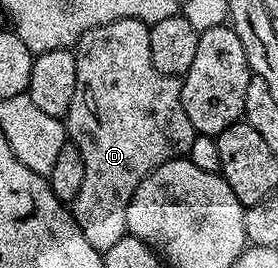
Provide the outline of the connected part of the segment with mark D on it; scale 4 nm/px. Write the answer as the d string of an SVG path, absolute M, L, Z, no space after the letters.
M125 18L124 20L112 20L112 24L100 24L96 28L86 30L77 42L74 59L76 60L76 96L72 96L72 108L68 108L64 121L69 141L78 146L80 156L84 156L84 184L80 188L80 196L76 196L76 200L72 203L72 213L74 223L78 225L80 232L84 232L84 240L88 240L88 244L92 244L92 248L105 252L108 248L112 248L112 244L116 244L116 240L127 237L128 204L138 185L160 164L170 161L171 158L189 155L196 132L192 128L192 120L188 120L188 112L184 112L181 81L173 74L160 73L152 64L150 26L147 23Z

